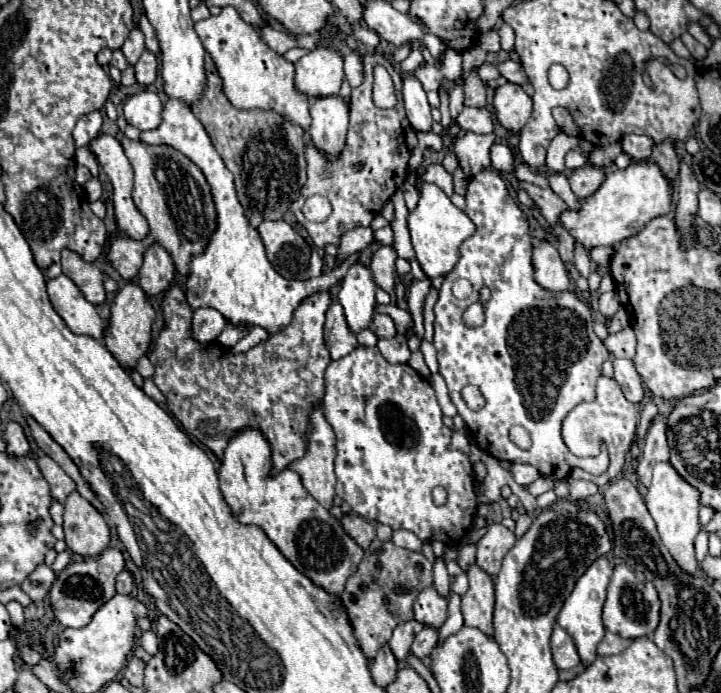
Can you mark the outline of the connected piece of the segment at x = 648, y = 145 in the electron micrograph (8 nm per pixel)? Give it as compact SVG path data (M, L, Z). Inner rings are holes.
M628 134L622 138L622 150L634 160L648 160L654 148L654 140L646 134Z

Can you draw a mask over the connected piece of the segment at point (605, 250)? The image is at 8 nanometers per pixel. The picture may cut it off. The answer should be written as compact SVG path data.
M596 246L590 250L590 260L596 262L596 264L610 264L610 258L612 258L612 248L608 246Z

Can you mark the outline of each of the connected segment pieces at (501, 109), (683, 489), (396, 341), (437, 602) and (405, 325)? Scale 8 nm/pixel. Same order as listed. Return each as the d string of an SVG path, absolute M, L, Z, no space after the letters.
M506 82L504 86L496 88L494 114L506 130L520 132L532 114L532 98L522 86Z
M660 462L654 466L654 478L646 492L646 506L658 526L662 544L672 552L680 568L694 574L698 568L698 562L694 556L694 538L700 532L700 520L698 520L700 492L692 484L688 484L670 462Z
M396 334L390 340L380 338L378 340L378 348L384 354L384 358L388 362L392 362L392 364L404 364L410 358L410 350L408 350L408 344L406 344L406 336L402 336L402 334Z
M434 586L424 588L414 602L414 618L422 624L440 628L446 620L446 604L448 600L436 592Z
M378 304L378 306L376 306L376 312L380 312L380 314L390 314L390 316L394 318L396 330L400 330L400 333L403 335L413 327L413 320L410 312L398 306L394 306L394 304L388 304L388 306Z

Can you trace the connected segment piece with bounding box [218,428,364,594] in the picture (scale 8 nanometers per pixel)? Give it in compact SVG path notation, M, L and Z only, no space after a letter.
M242 428L230 438L218 472L220 490L242 524L260 526L280 552L314 584L326 592L342 594L346 580L356 572L364 550L344 532L340 522L322 508L302 486L300 476L286 468L272 476L270 444L258 428Z

